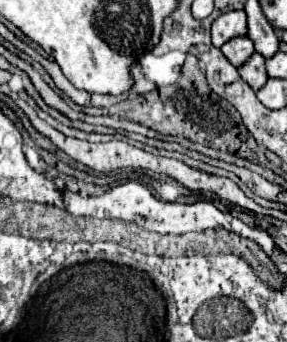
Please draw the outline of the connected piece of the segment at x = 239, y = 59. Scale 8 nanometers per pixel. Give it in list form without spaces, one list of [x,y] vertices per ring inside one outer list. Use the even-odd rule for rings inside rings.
[[[236,37],[234,41],[228,41],[222,47],[222,53],[226,55],[226,59],[234,65],[234,67],[242,67],[250,55],[254,53],[254,45],[250,45],[248,37]]]

